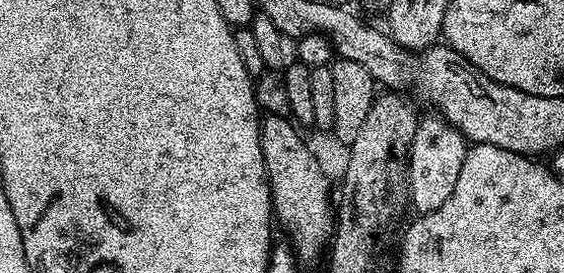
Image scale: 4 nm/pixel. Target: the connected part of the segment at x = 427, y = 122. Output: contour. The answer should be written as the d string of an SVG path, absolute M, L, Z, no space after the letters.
M437 114L423 115L416 126L416 134L412 134L408 145L408 155L404 160L408 204L421 214L440 210L445 200L452 195L460 174L460 166L464 166L464 158L468 141L447 120Z

